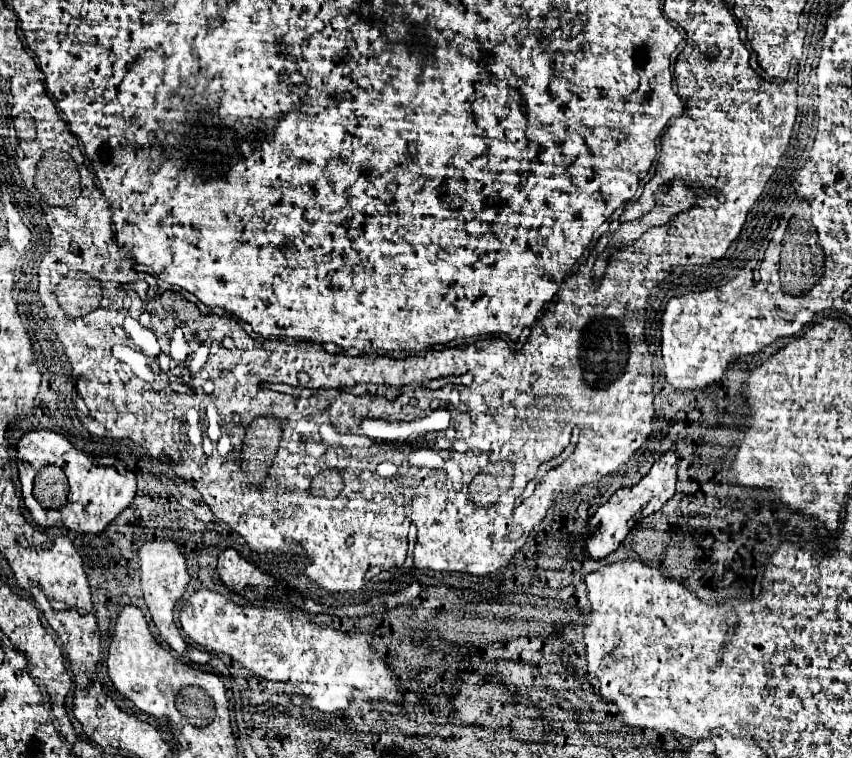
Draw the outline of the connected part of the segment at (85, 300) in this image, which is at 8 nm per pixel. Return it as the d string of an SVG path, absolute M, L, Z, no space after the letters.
M90 269L70 273L70 277L58 285L58 301L62 301L62 309L66 309L66 313L74 313L74 317L98 315L104 299L104 287L100 283L102 277L92 275Z

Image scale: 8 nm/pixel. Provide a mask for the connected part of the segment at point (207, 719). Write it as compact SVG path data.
M188 685L182 689L176 697L176 709L196 727L206 727L212 723L216 711L214 711L214 701L212 697L194 685Z

